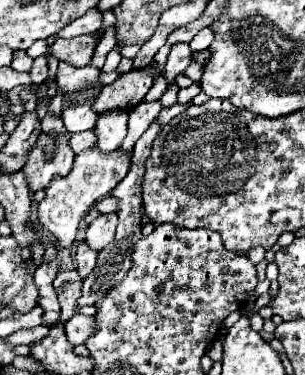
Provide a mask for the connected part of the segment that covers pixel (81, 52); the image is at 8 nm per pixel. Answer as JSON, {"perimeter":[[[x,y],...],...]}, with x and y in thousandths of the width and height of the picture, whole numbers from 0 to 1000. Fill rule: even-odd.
{"perimeter":[[[315,88],[243,104],[184,104],[164,120],[164,147],[243,179],[275,179],[295,168],[308,125],[315,125]]]}

